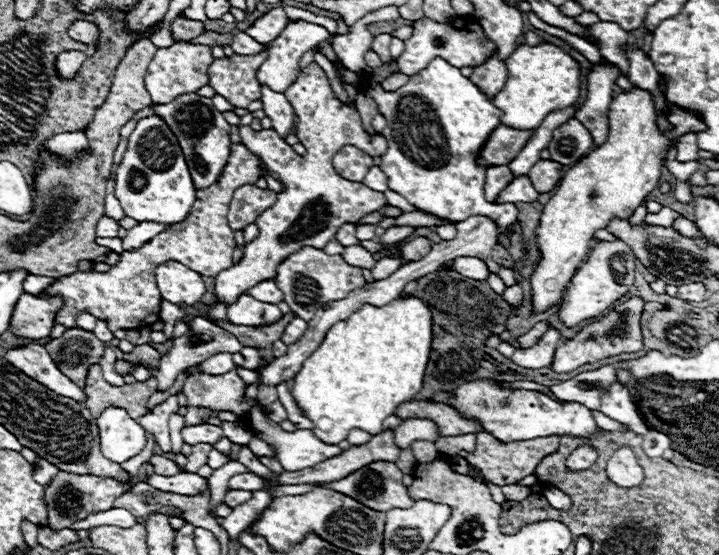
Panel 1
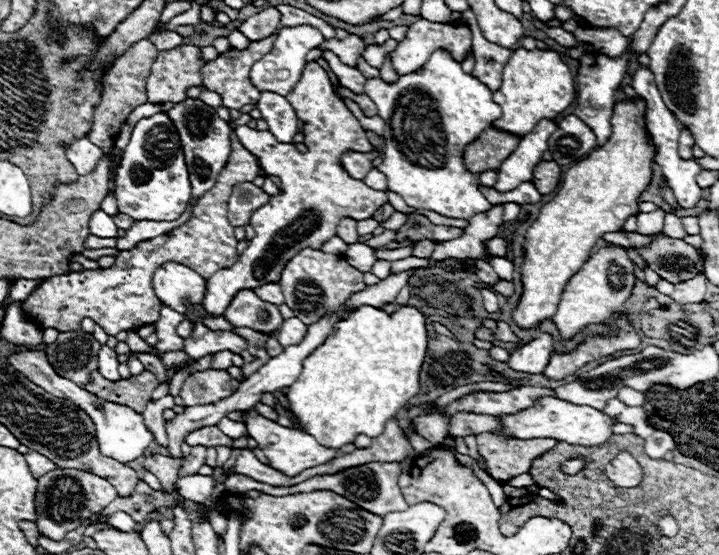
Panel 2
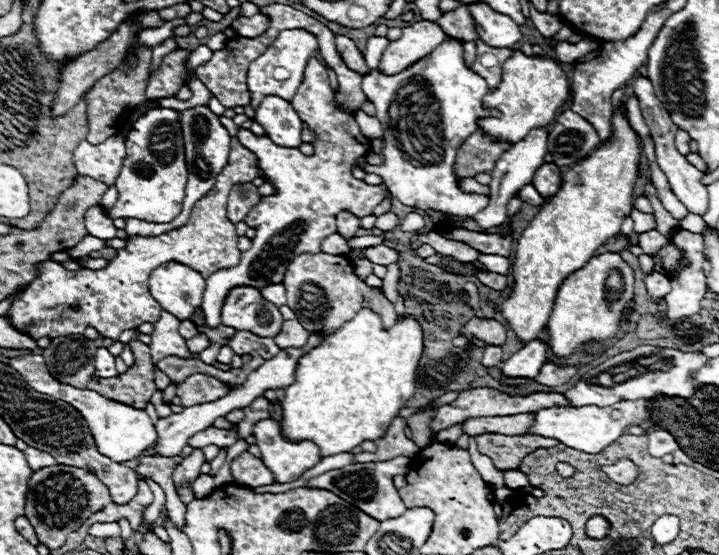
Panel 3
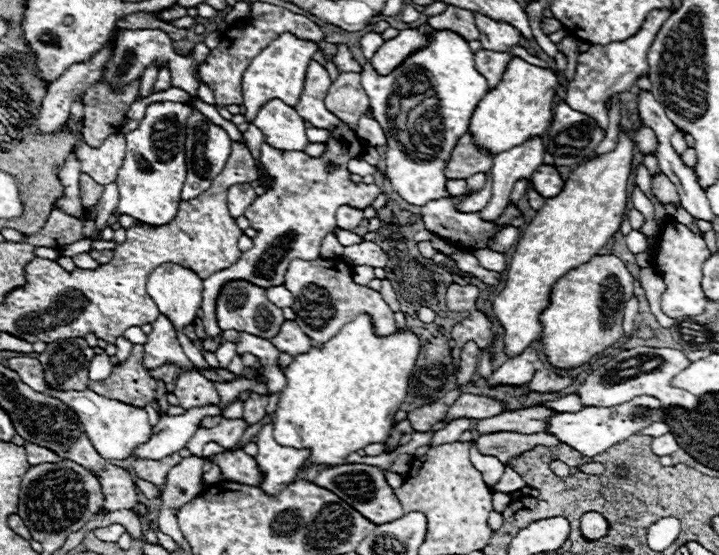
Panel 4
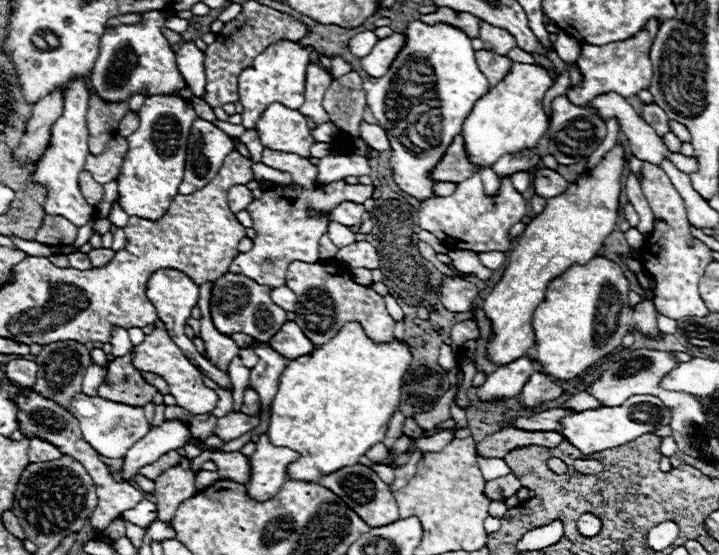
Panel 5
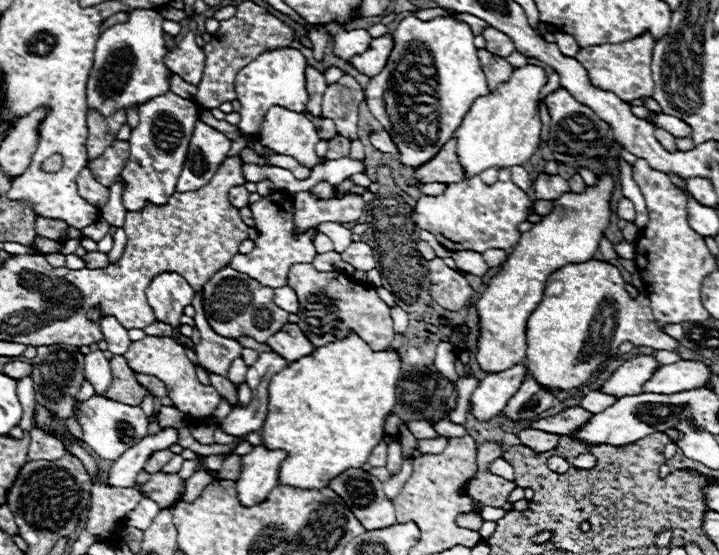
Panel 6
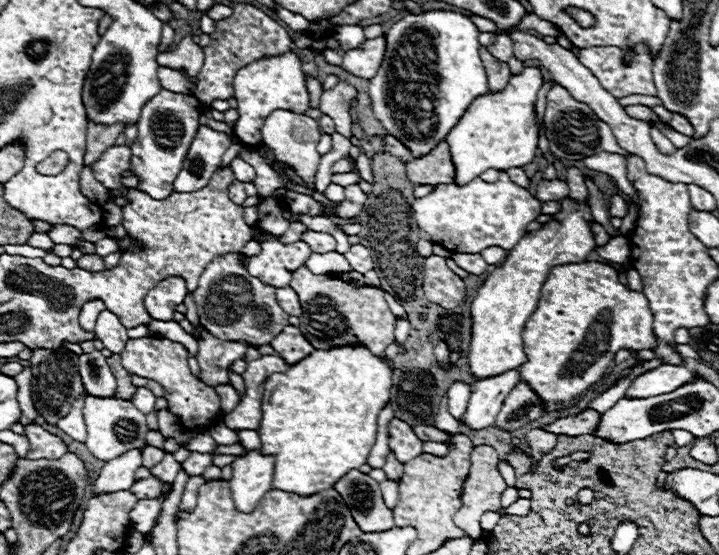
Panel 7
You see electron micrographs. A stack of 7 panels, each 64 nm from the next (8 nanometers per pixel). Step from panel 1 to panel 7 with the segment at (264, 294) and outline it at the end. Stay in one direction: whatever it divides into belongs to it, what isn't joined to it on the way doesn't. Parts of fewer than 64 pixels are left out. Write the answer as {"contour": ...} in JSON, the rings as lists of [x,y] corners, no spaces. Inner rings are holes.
{"contour":[[[288,286],[288,288],[278,288],[276,290],[276,300],[284,312],[290,316],[302,316],[302,304],[298,300],[298,294]]]}

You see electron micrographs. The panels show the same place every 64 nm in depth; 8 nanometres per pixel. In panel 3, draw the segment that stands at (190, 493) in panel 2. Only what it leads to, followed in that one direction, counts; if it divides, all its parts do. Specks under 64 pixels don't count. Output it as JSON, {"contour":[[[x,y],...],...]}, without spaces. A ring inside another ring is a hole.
{"contour":[[[202,474],[196,478],[194,482],[194,492],[196,492],[196,498],[204,498],[208,494],[212,494],[212,488],[216,488],[214,484],[214,478],[208,476],[208,474]]]}

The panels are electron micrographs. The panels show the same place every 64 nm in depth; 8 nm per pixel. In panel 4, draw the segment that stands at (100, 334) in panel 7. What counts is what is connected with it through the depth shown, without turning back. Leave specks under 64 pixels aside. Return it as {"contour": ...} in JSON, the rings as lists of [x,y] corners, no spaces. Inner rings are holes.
{"contour":[[[118,336],[114,344],[116,344],[116,354],[114,356],[118,360],[126,360],[128,354],[130,354],[130,350],[132,350],[132,342],[128,342],[124,336]]]}

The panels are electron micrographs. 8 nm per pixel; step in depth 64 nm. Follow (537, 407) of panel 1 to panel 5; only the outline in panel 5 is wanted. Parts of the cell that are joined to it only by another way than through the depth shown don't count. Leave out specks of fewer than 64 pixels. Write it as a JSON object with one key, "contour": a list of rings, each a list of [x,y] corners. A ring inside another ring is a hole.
{"contour":[[[632,396],[620,406],[604,406],[598,410],[584,410],[584,412],[578,412],[576,416],[568,416],[568,420],[564,420],[562,436],[566,440],[570,440],[570,444],[580,448],[584,454],[602,452],[606,448],[622,446],[642,434],[650,434],[656,430],[656,426],[670,424],[670,416],[662,414],[662,412],[666,412],[666,408],[662,406],[660,398]]]}

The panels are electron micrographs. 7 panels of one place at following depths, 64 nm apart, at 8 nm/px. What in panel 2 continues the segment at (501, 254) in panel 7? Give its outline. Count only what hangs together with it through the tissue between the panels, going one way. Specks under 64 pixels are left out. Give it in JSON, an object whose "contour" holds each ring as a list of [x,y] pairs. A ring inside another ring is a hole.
{"contour":[[[490,258],[488,264],[494,268],[494,272],[504,278],[504,280],[512,280],[512,272],[514,272],[514,264],[508,258]]]}

